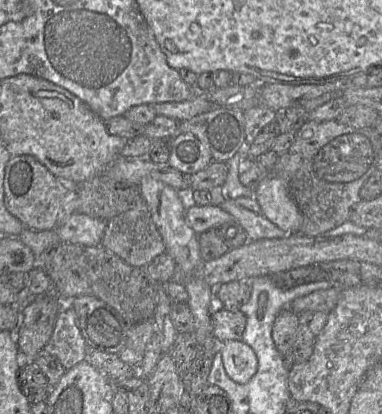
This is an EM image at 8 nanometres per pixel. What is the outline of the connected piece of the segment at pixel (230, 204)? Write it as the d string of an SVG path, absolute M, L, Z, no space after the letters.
M226 199L220 208L232 215L241 224L249 241L280 239L288 236L288 233L275 226L263 215L258 215L239 206L234 199Z

